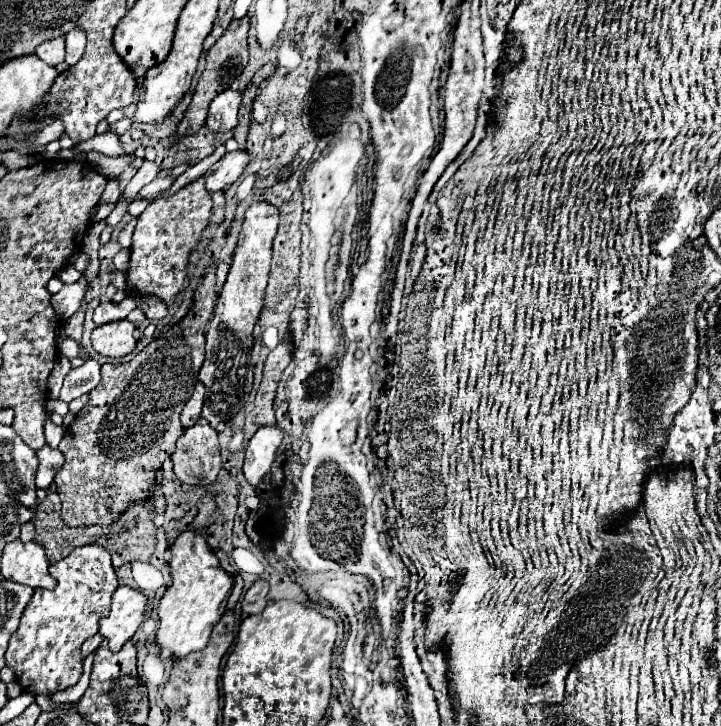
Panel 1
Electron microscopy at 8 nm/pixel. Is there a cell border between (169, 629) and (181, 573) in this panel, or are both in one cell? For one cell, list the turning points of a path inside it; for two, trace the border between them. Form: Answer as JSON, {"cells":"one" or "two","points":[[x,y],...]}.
{"cells":"one","points":[[178,586]]}

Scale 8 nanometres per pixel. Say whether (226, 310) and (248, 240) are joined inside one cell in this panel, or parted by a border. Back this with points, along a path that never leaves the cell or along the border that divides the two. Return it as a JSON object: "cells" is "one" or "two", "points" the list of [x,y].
{"cells":"one","points":[[237,275]]}

